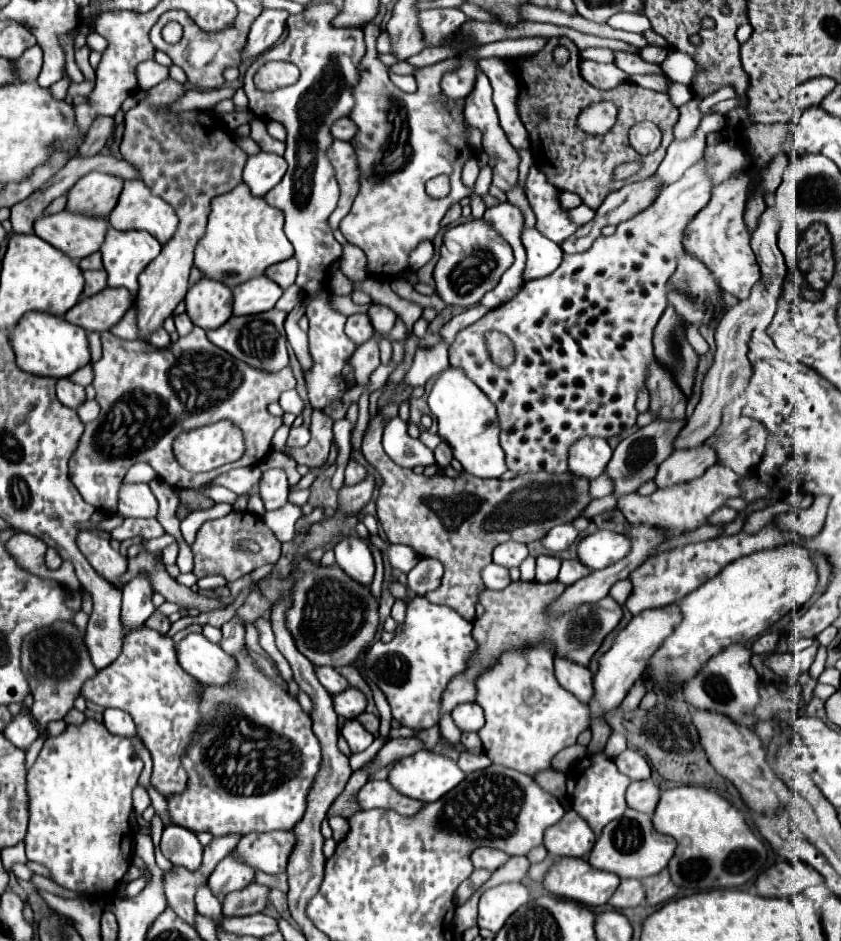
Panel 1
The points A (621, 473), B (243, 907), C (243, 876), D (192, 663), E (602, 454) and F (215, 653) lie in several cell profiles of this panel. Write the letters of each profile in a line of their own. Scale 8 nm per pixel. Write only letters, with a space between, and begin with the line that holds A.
A
B
C
D F
E

